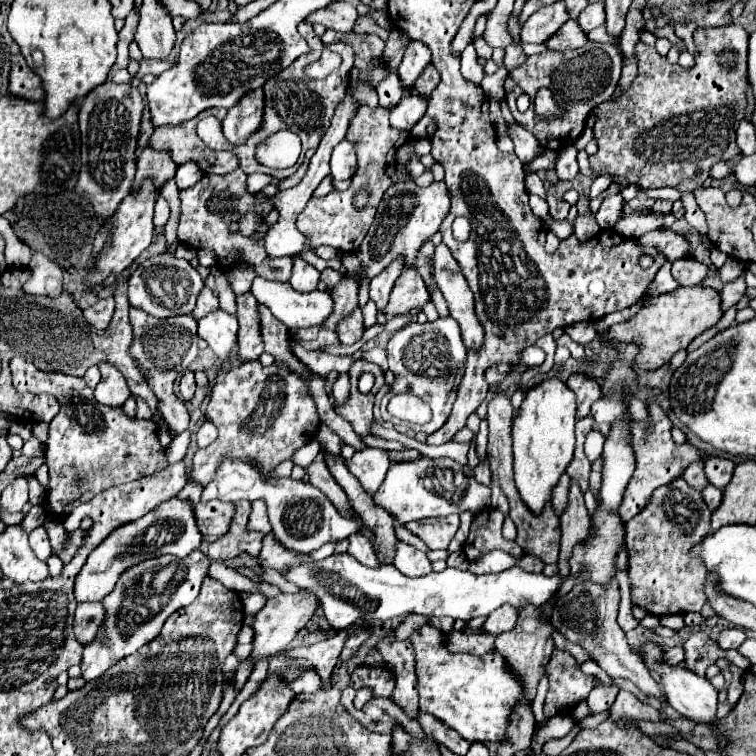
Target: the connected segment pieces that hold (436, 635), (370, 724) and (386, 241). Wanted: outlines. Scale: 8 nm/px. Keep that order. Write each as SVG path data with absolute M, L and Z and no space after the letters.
M430 625L417 629L409 639L416 647L420 709L448 723L448 727L470 743L506 741L510 717L524 701L524 683L510 671L504 657L498 651L490 651L482 657L470 657L472 653L450 653L446 635Z
M352 687L344 689L340 701L342 701L344 709L356 721L360 721L368 731L390 733L392 727L394 727L394 723L400 723L412 735L422 735L422 729L418 727L418 721L416 719L410 719L408 715L404 715L406 711L402 707L398 707L394 701L390 701L390 699L370 699L362 709L356 709L354 703L352 703L354 693L356 691Z
M414 181L394 183L384 193L374 223L356 253L360 263L364 265L366 275L368 277L378 275L378 271L382 271L398 255L404 257L406 265L414 265L414 255L418 253L418 247L438 231L448 209L450 209L450 197L444 181L434 181L428 187L420 187Z

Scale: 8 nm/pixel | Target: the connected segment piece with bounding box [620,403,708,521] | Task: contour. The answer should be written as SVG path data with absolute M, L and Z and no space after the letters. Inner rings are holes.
M650 403L648 411L650 411L650 423L644 425L640 421L634 421L634 427L632 427L632 443L634 443L634 451L636 451L636 471L634 471L634 477L632 477L628 489L626 489L624 503L620 507L620 515L626 521L630 521L638 511L642 511L642 507L648 503L648 499L656 487L666 485L666 483L682 477L682 473L686 471L686 467L690 463L704 461L708 457L706 451L698 449L692 443L676 445L672 441L672 437L670 437L672 423L656 403Z

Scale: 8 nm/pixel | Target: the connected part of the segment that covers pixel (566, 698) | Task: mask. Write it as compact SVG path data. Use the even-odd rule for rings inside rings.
M554 649L552 659L546 665L546 673L550 677L550 689L544 703L546 719L572 709L592 691L594 679L590 675L584 675L576 659L566 651Z

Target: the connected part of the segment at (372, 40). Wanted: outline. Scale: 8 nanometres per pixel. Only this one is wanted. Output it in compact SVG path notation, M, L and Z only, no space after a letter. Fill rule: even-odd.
M326 29L326 33L322 35L324 43L348 43L352 45L354 53L356 53L356 61L354 65L360 69L370 69L370 65L374 63L374 59L378 59L378 55L382 55L382 47L384 41L378 35L358 35L358 33L340 33L340 31L330 31Z

